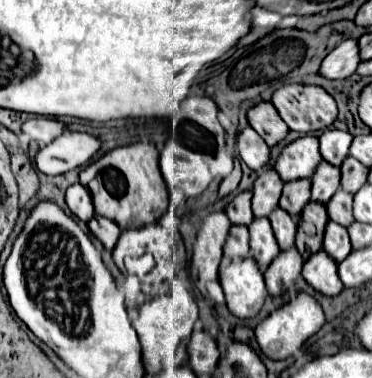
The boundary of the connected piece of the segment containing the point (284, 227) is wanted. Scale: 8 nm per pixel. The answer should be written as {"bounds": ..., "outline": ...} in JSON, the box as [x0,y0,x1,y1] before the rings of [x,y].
{"bounds":[269,207,297,249],"outline":[[[275,207],[275,211],[269,215],[269,221],[271,221],[271,227],[273,227],[279,247],[281,249],[293,247],[297,223],[291,219],[291,215],[287,215],[287,211],[283,211],[281,207]]]}

